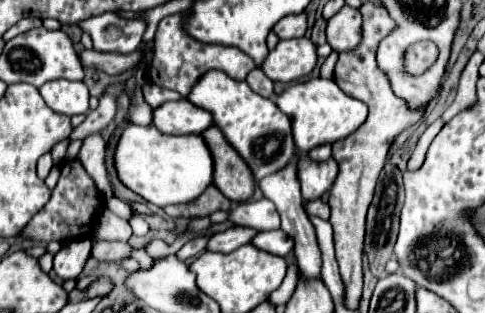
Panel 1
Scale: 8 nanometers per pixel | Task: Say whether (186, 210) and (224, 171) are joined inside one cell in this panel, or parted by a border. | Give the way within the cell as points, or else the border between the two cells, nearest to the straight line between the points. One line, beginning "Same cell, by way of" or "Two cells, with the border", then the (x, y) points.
Two cells, with the border (213, 184), (215, 184), (219, 188), (219, 191), (221, 191), (221, 193), (228, 200), (231, 200), (234, 204)

